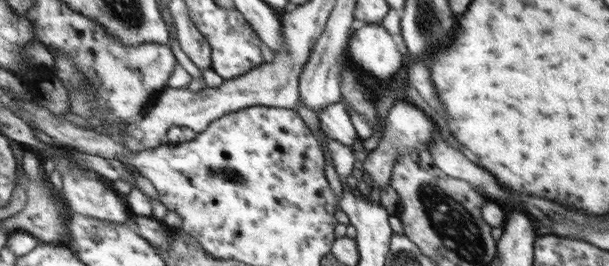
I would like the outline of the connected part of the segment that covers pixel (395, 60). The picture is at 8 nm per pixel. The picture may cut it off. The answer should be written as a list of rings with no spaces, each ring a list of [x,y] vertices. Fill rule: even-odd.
[[[368,24],[355,30],[346,52],[366,73],[386,84],[404,64],[398,45],[386,28]]]

